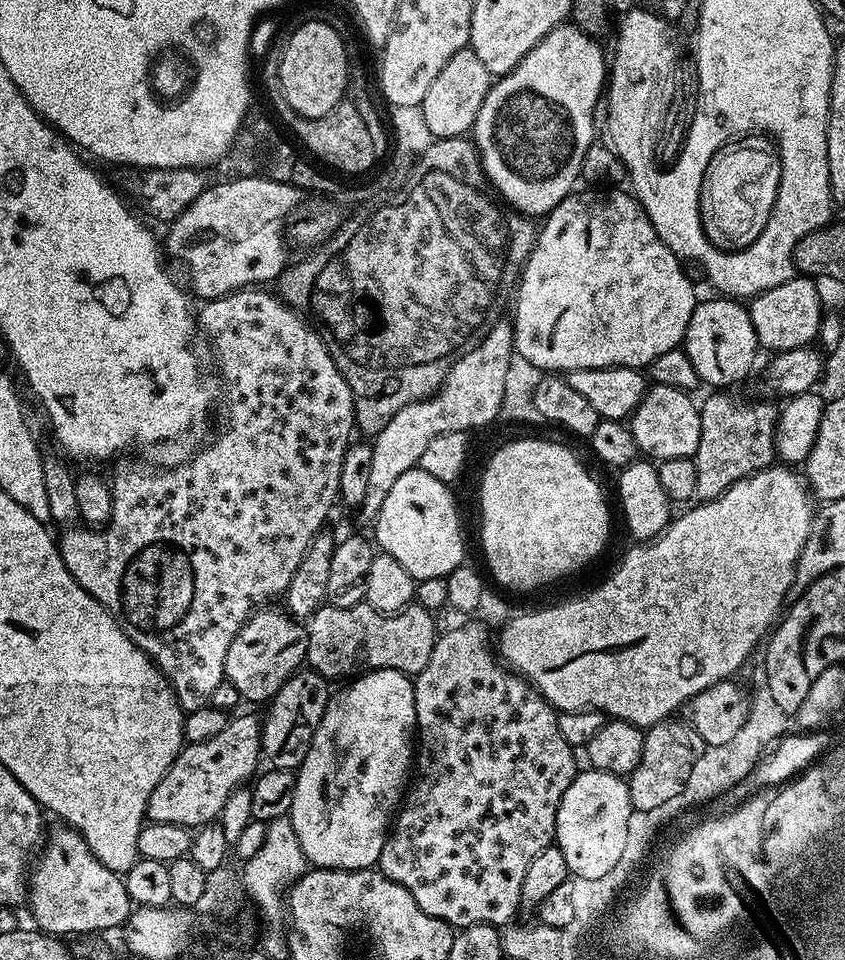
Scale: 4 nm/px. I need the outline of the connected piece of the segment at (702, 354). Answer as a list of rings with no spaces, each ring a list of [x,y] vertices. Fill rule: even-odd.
[[[716,298],[720,300],[701,299],[692,312],[690,326],[684,335],[683,349],[688,355],[688,361],[692,364],[692,369],[700,375],[701,381],[707,384],[720,384],[716,386],[728,386],[724,384],[736,384],[752,368],[752,363],[756,360],[758,345],[754,326],[750,322],[748,309],[739,299],[736,298]]]

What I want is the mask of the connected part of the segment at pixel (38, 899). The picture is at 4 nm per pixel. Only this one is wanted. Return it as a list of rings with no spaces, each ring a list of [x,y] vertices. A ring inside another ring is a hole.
[[[67,826],[56,827],[60,828],[47,833],[42,851],[35,857],[27,877],[26,908],[36,919],[35,927],[49,936],[61,938],[80,936],[83,932],[123,929],[134,905],[128,897],[121,873],[102,866],[102,862],[94,858],[90,846],[86,846],[82,834]]]

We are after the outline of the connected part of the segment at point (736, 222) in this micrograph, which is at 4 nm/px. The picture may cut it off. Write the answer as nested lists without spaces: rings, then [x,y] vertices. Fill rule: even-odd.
[[[736,142],[731,146],[719,148],[710,158],[704,171],[702,186],[700,187],[700,221],[706,238],[715,248],[723,252],[741,252],[750,242],[762,234],[766,222],[772,213],[772,207],[778,194],[780,185],[780,158],[771,147],[755,148],[752,144]]]

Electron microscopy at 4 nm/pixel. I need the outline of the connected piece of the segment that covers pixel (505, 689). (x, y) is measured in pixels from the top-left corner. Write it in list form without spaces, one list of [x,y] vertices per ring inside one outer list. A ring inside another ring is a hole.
[[[460,624],[449,632],[441,631],[436,638],[436,645],[430,654],[430,662],[414,676],[414,710],[416,711],[416,732],[418,733],[418,751],[414,756],[414,779],[407,789],[402,807],[391,825],[388,839],[382,846],[378,865],[398,886],[405,888],[414,898],[414,902],[426,914],[444,920],[453,929],[469,928],[475,924],[494,924],[508,926],[513,923],[516,912],[521,911],[520,895],[522,881],[526,879],[526,869],[530,862],[542,854],[542,850],[553,847],[556,838],[556,815],[562,794],[566,786],[576,777],[577,753],[562,738],[558,730],[558,713],[529,681],[516,675],[511,668],[498,659],[494,644],[488,641],[488,632],[480,624]]]

